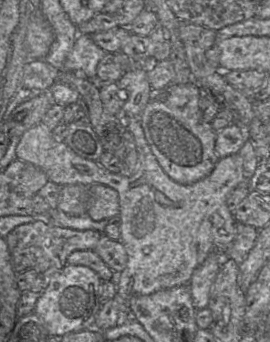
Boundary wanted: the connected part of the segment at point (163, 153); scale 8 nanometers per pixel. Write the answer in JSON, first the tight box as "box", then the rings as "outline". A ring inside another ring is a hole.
{"box":[139,82,219,184],"outline":[[[195,82],[171,84],[155,92],[139,115],[145,139],[162,169],[181,184],[192,184],[214,169],[219,157],[215,152],[216,131],[203,119],[199,107],[201,89]]]}

